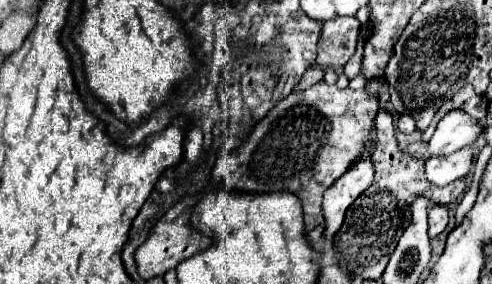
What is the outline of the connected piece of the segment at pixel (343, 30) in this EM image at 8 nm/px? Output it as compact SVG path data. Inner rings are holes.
M340 16L340 18L324 22L324 30L322 30L322 36L318 42L316 64L320 64L320 66L344 66L356 50L358 34L360 34L360 22L354 16Z

